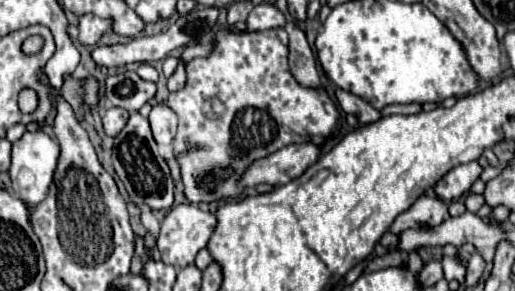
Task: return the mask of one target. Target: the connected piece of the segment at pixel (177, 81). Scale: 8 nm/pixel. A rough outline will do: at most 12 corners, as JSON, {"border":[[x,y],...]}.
{"border":[[178,64],[168,80],[168,90],[180,90],[186,84],[184,64]]}

